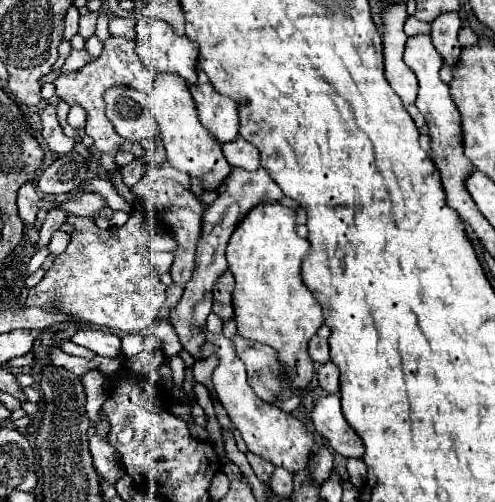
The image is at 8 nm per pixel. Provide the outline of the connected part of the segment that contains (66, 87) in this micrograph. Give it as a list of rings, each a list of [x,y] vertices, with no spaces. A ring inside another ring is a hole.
[[[109,37],[105,43],[103,43],[103,51],[101,55],[91,61],[89,65],[77,69],[77,71],[71,71],[71,73],[61,73],[53,85],[57,89],[57,99],[61,101],[67,101],[71,105],[81,105],[89,119],[87,119],[87,135],[95,139],[95,147],[101,151],[101,153],[109,153],[109,155],[117,155],[119,151],[127,151],[127,153],[133,153],[135,157],[141,157],[143,151],[141,151],[141,145],[139,143],[133,143],[133,141],[125,141],[121,137],[117,137],[117,133],[113,131],[113,125],[109,123],[109,119],[105,117],[105,101],[103,101],[103,93],[109,89],[109,87],[115,87],[115,85],[123,85],[123,87],[131,87],[131,89],[137,89],[137,91],[147,91],[155,81],[155,75],[137,59],[137,53],[135,53],[135,41],[131,39],[121,39],[121,37]]]

